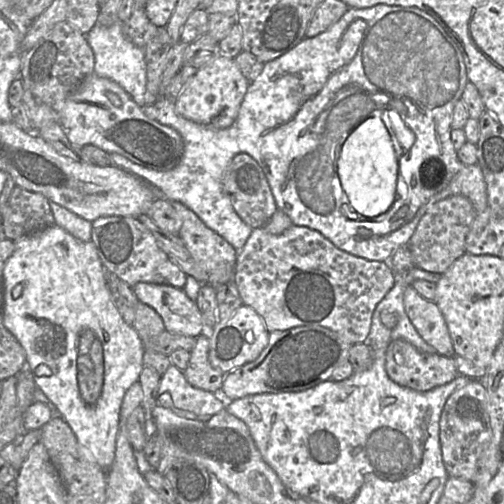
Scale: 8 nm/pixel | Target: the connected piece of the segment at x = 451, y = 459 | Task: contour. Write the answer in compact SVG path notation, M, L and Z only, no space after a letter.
M469 379L465 386L451 394L441 413L439 428L442 458L449 477L473 483L479 461L491 440L487 392L480 379Z

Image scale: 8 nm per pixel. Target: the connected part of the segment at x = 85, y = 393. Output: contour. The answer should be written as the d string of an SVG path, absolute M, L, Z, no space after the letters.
M56 224L51 225L37 233L27 235L15 240L15 250L7 260L4 271L4 304L3 323L4 326L15 336L26 352L26 365L33 372L41 364L51 369L49 376L34 376L35 384L49 400L57 415L62 416L76 435L78 445L86 458L107 471L114 462L116 453L116 442L120 431L120 411L124 395L128 388L138 382L139 376L144 368L143 355L145 352L144 343L132 325L127 324L120 315L112 294L107 285L106 269L102 265L99 256L91 242L83 242L65 229Z

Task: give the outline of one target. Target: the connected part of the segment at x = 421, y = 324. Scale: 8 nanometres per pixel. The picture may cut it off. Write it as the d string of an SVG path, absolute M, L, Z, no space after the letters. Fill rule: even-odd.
M410 285L404 292L404 308L424 341L435 348L438 355L455 359L451 336L437 303L424 299Z

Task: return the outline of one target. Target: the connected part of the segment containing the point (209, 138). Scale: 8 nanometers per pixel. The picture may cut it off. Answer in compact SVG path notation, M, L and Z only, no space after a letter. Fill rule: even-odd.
M377 5L370 8L349 8L348 11L329 29L318 34L313 38L304 38L292 50L283 56L264 63L264 68L259 77L250 83L247 93L241 104L236 121L228 128L215 129L205 125L198 124L181 116L175 109L174 101L159 99L155 103L143 108L145 114L158 121L159 123L170 126L175 129L183 140L183 154L179 164L172 170L158 172L154 170L145 170L145 173L135 173L129 169L129 173L142 179L144 182L156 188L161 195L169 200L180 202L188 209L193 211L201 221L211 230L223 237L236 250L240 251L245 245L247 239L253 231L234 210L230 199L223 191L222 177L230 161L240 153L246 153L252 156L261 166L272 194L274 196L278 210L283 211L296 226L305 226L320 232L324 237L330 240L337 248L354 256L364 258L370 261L388 262L393 253L400 247L407 247L415 229L427 211L441 201L452 195L462 195L467 197L474 206L476 214L483 212L488 207L486 184L483 178L481 168L478 165L464 165L457 156L457 150L451 139L451 122L455 104L461 101L464 88L467 85L466 56L455 56L447 59L445 50L452 48L443 48L443 26L438 20L423 10L412 7ZM372 117L381 117L387 127L391 137L395 154L398 160L399 178L397 183L396 197L391 208L374 218L362 220L350 220L342 212L342 204L349 203L348 197L344 192L337 172L337 163L341 149L347 138L362 124Z

